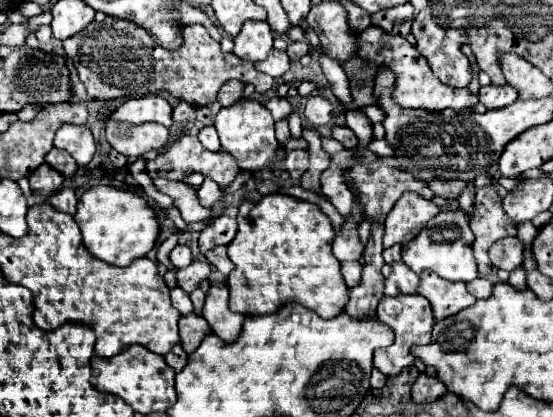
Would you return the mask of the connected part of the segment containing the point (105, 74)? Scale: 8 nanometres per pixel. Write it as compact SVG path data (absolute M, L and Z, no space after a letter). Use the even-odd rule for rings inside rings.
M106 17L102 23L92 21L80 33L66 39L64 51L92 99L146 97L168 91L180 101L202 107L216 101L220 87L228 79L254 83L258 93L266 93L272 87L274 79L256 71L250 61L242 61L234 53L222 53L220 43L214 41L202 25L186 25L182 39L184 43L180 49L168 51L158 47L150 33L140 25L134 25L134 21Z

